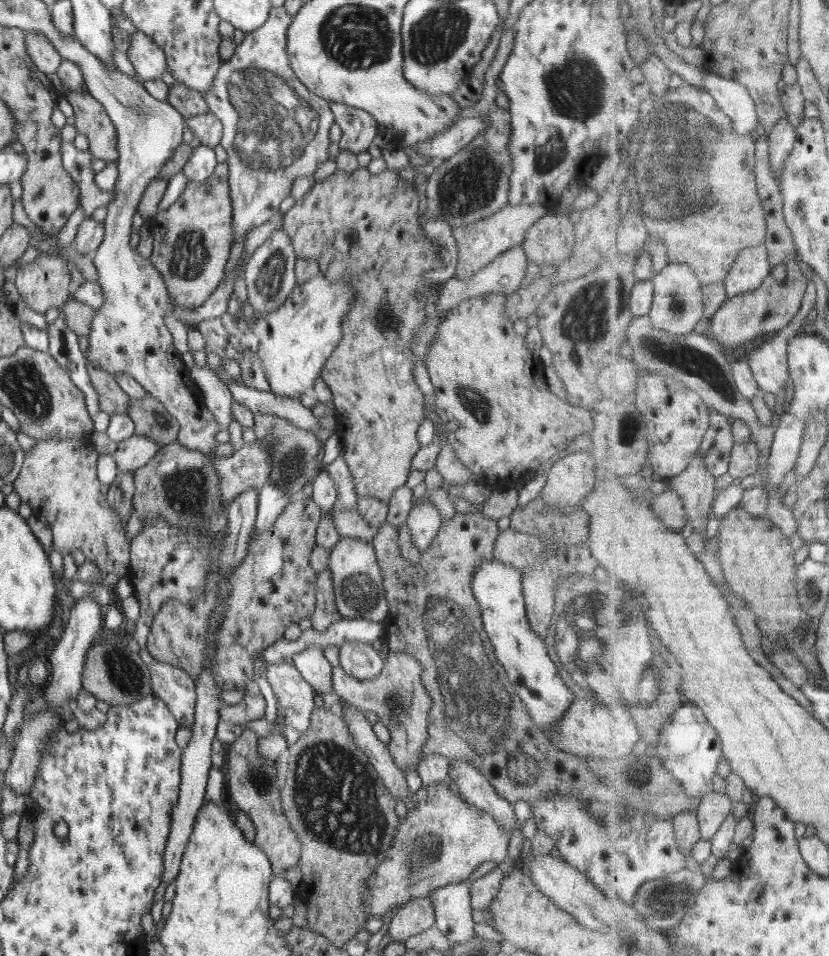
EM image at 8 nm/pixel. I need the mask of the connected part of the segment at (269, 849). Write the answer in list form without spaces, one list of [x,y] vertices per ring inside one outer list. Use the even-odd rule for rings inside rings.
[[[249,729],[227,746],[226,783],[235,809],[242,809],[253,820],[253,842],[269,858],[274,877],[282,876],[285,870],[297,866],[301,859],[302,847],[281,805],[281,790],[285,785],[284,774],[278,775],[276,761],[272,756],[267,755],[267,758],[264,758],[259,754],[258,740],[254,731]]]

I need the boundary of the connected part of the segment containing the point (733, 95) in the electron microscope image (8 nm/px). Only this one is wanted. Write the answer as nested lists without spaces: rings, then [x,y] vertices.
[[[706,71],[702,86],[716,98],[724,112],[734,120],[736,132],[751,134],[760,124],[757,100],[739,79],[725,77],[721,72]]]

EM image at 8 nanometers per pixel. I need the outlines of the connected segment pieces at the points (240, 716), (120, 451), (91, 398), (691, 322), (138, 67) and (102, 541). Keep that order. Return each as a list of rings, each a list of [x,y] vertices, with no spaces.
[[[246,693],[240,703],[234,705],[220,703],[218,720],[224,723],[228,721],[233,724],[246,724],[251,720],[264,717],[264,710],[266,710],[266,700],[262,693]]]
[[[134,434],[128,440],[119,442],[112,456],[118,472],[134,474],[138,468],[148,464],[160,449],[160,445],[156,445],[151,438]]]
[[[61,307],[59,309],[60,315],[57,320],[45,328],[49,336],[48,351],[84,393],[89,417],[94,420],[94,416],[101,411],[98,402],[99,396],[88,371],[86,371],[86,358],[78,345],[79,336],[67,327]]]
[[[671,262],[653,281],[656,283],[657,293],[655,307],[649,315],[655,325],[677,335],[694,333],[702,318],[708,316],[705,311],[706,284],[699,278],[693,266],[688,263]]]
[[[136,31],[130,34],[130,50],[127,57],[133,64],[134,72],[142,81],[161,78],[167,71],[164,52],[142,32]]]
[[[82,434],[78,437],[68,439],[52,438],[46,441],[38,441],[37,444],[31,450],[25,452],[23,466],[19,472],[17,480],[14,480],[14,492],[18,493],[21,497],[21,501],[30,505],[33,510],[33,516],[38,517],[38,520],[46,521],[46,524],[50,527],[50,532],[53,533],[53,546],[60,553],[71,553],[78,550],[85,554],[85,558],[94,562],[104,574],[116,574],[118,577],[128,575],[130,558],[131,541],[127,538],[126,524],[122,523],[122,519],[116,515],[114,509],[110,509],[108,504],[109,486],[102,484],[97,476],[97,460],[100,454],[93,448],[93,444],[88,439],[88,434]]]

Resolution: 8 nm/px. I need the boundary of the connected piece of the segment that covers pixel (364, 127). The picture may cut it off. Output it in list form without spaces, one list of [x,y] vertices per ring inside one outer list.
[[[329,102],[330,109],[334,114],[335,123],[342,130],[340,149],[348,149],[359,153],[368,151],[368,146],[379,132],[377,121],[360,108]]]

